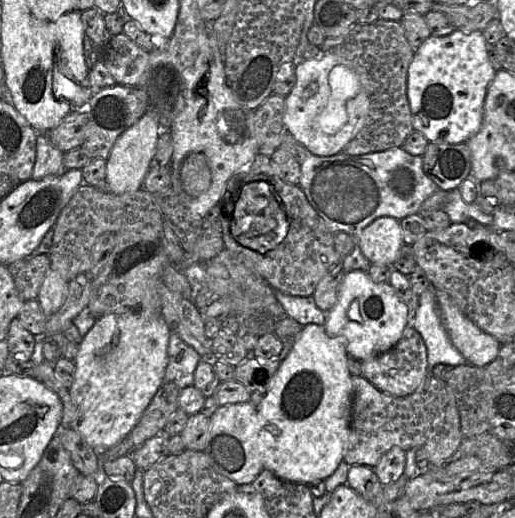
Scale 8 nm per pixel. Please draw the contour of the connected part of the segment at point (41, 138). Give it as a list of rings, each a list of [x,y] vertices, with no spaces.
[[[39,133],[36,139],[36,158],[31,179],[39,180],[46,176],[59,176],[67,169],[63,162],[64,152],[50,141],[46,133]]]

